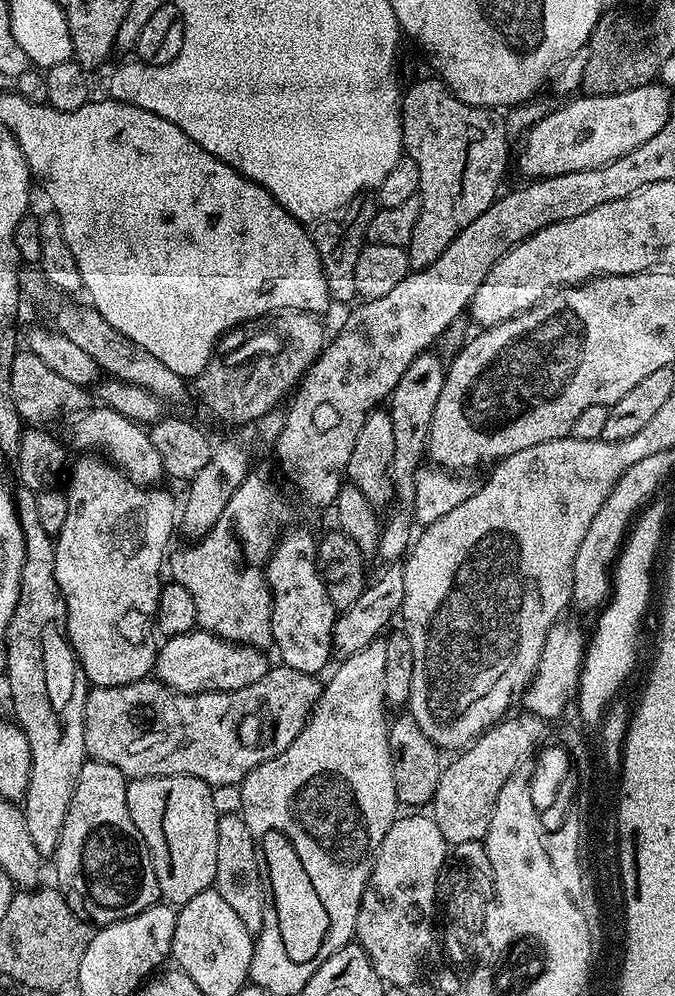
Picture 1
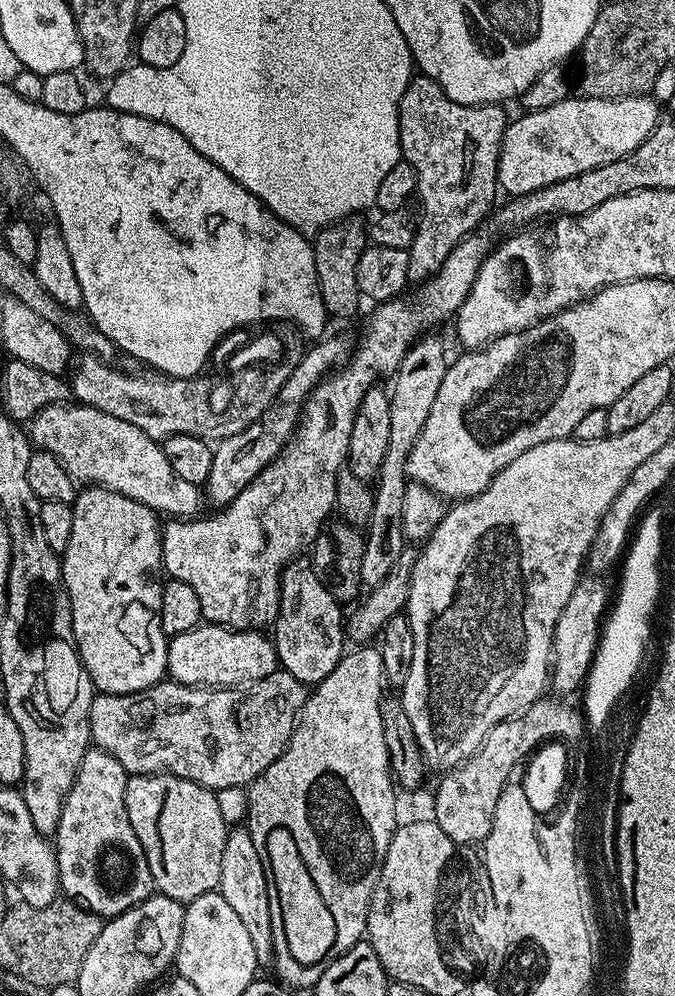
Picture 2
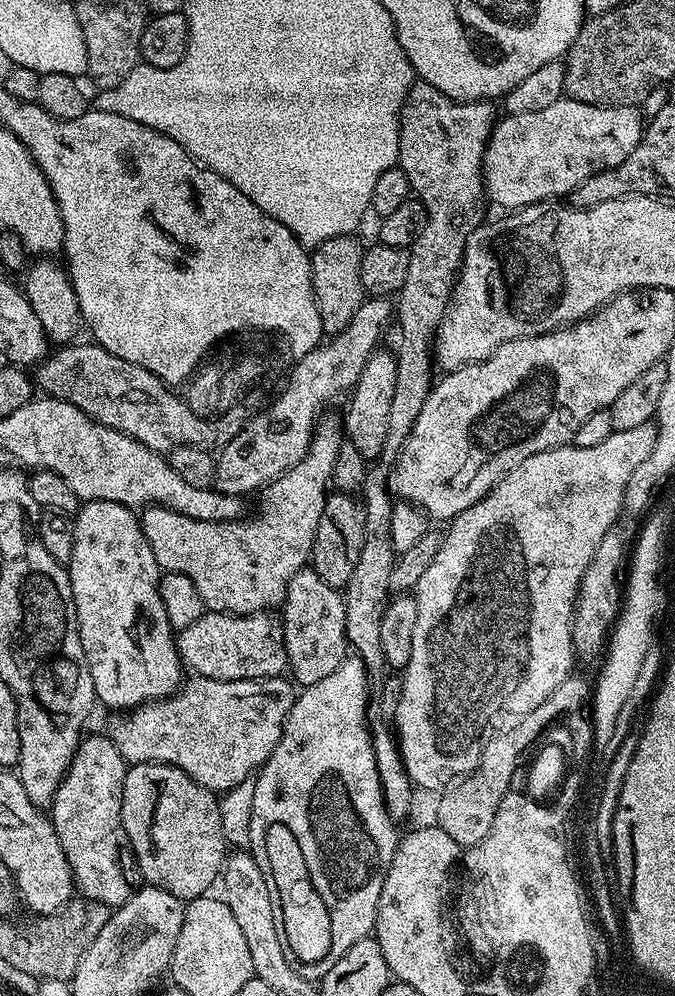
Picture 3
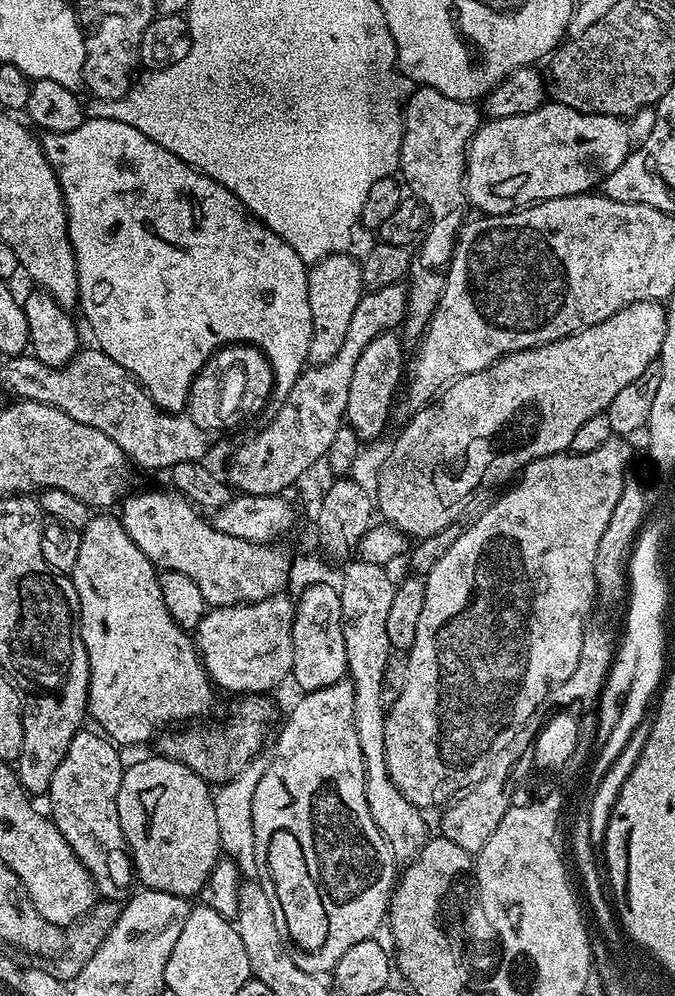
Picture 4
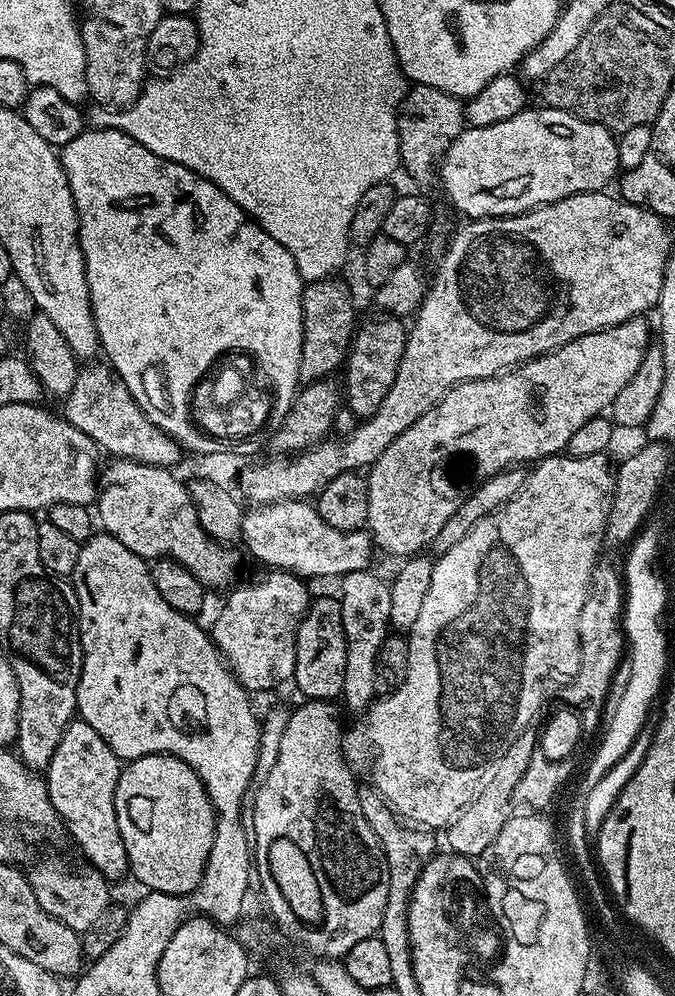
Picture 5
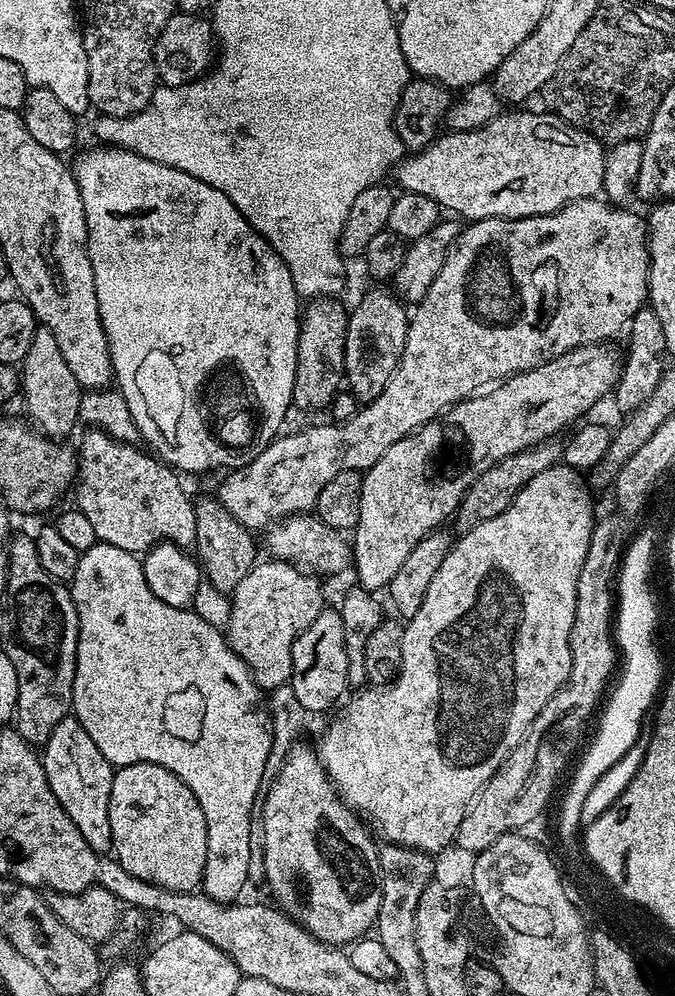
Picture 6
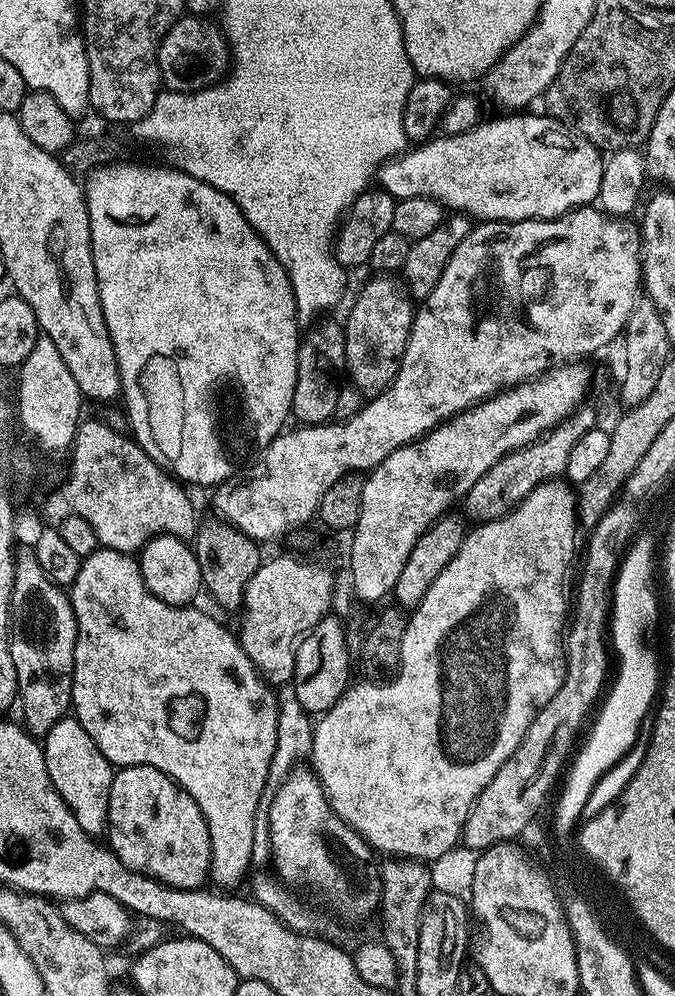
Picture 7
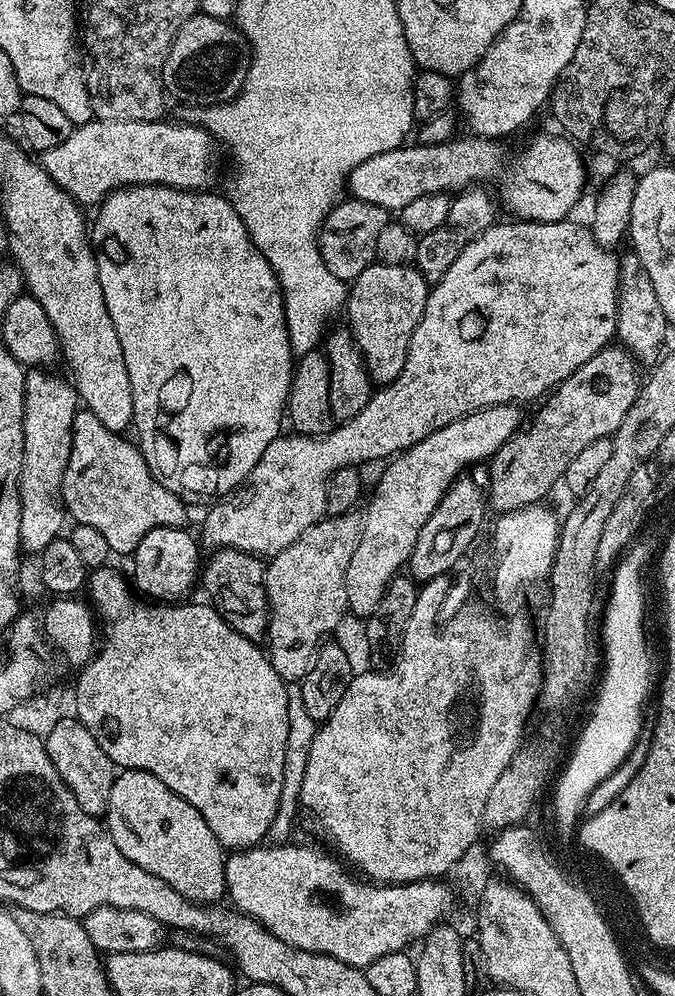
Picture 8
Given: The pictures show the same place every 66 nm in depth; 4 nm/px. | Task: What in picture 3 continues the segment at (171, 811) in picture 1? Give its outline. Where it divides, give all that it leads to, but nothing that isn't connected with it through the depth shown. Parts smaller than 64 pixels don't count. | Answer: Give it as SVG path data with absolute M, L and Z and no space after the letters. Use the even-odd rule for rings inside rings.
M134 764L125 771L124 785L122 786L122 826L128 835L132 852L136 855L136 866L140 869L141 877L143 877L153 889L159 890L159 888L161 888L161 890L164 891L161 893L187 902L193 900L195 896L205 895L205 893L211 889L208 887L210 887L215 880L217 883L226 859L226 851L224 852L224 850L226 850L226 843L222 830L222 818L219 816L219 806L220 801L217 793L202 787L198 782L194 782L194 778L190 778L185 772L169 764Z

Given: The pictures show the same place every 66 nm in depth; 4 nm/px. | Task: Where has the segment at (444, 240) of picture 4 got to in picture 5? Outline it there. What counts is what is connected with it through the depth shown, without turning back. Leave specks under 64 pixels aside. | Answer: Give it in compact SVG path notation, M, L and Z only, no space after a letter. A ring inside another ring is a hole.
M412 84L405 91L404 101L400 103L400 110L396 117L398 134L400 135L400 163L403 171L408 171L416 180L424 180L428 175L433 175L438 161L443 157L444 152L458 139L466 127L464 118L464 104L459 99L442 90L434 90L434 86L422 86Z

